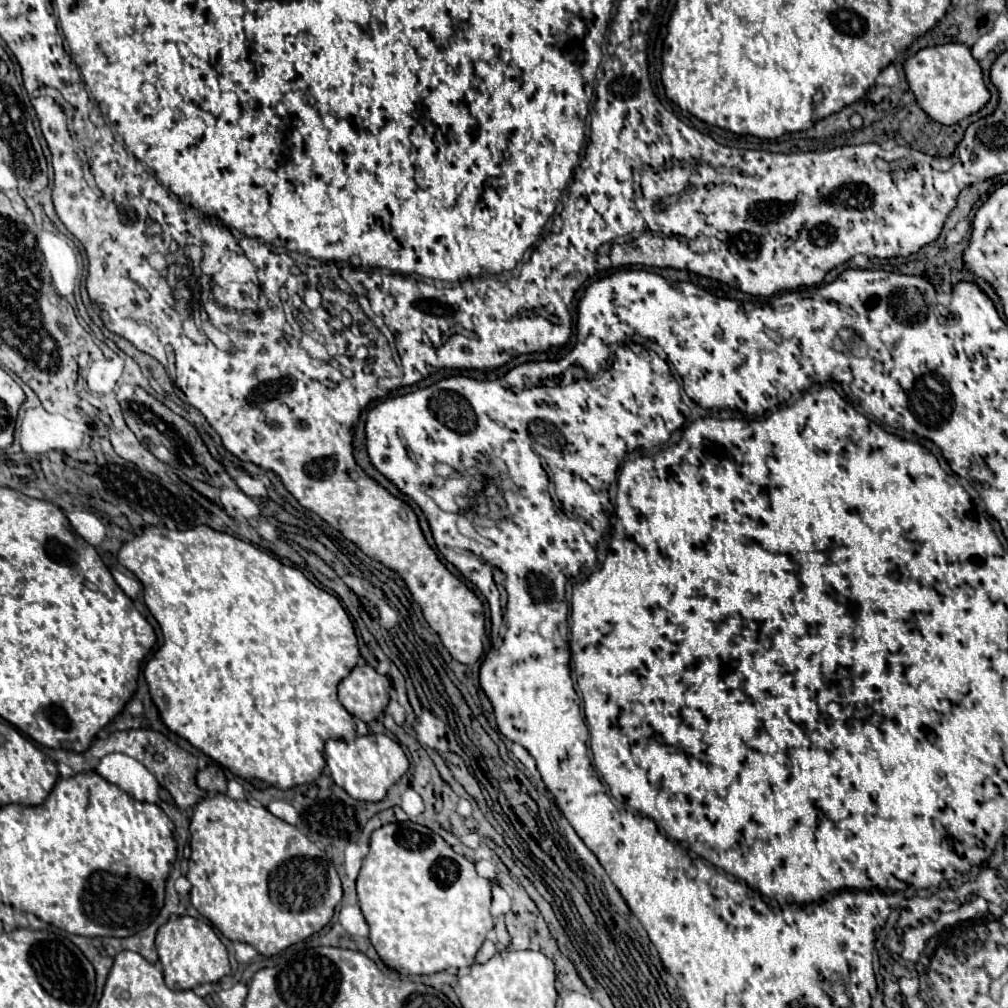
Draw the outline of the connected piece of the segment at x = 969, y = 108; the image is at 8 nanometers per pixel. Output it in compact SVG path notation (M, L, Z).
M945 43L935 47L925 47L905 61L905 75L909 89L915 93L919 107L935 121L943 125L953 125L979 109L983 109L991 93L983 83L981 65L973 59L971 49L963 43Z

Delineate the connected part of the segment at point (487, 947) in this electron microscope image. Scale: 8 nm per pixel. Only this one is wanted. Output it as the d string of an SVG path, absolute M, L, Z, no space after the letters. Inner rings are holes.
M487 939L487 941L483 943L483 947L479 949L479 953L477 953L477 963L485 963L487 959L491 959L491 957L495 955L495 951L497 951L495 943L493 943L491 939Z

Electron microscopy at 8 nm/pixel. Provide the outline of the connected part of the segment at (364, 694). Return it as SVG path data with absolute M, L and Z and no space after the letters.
M361 665L339 683L339 701L353 717L371 723L385 711L389 687L391 683L385 675L379 675L369 665Z

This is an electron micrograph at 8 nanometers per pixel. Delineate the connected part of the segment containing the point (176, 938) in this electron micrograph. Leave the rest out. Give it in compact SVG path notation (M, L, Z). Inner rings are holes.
M177 917L161 925L157 931L155 947L169 989L193 989L201 983L217 983L231 971L227 949L221 939L207 923L201 923L193 917Z

